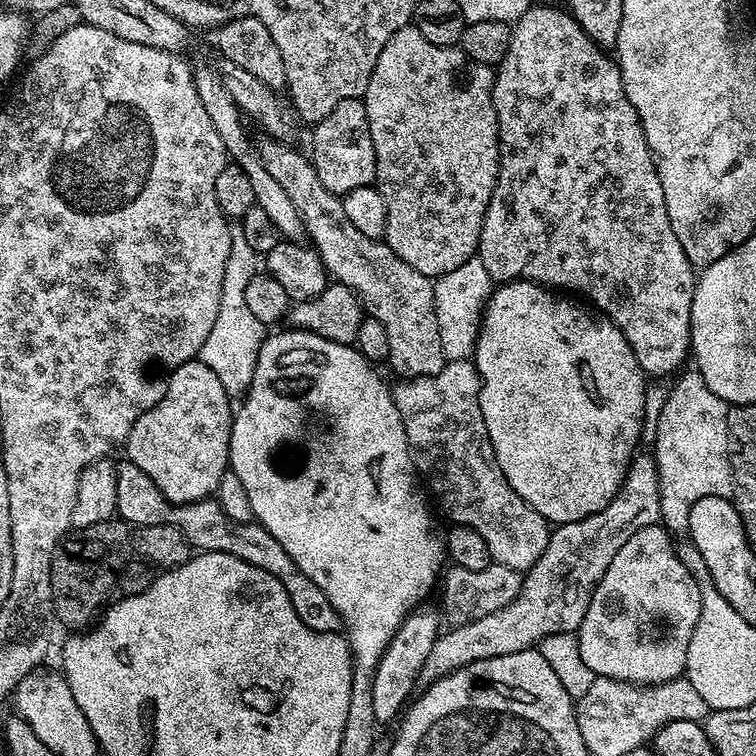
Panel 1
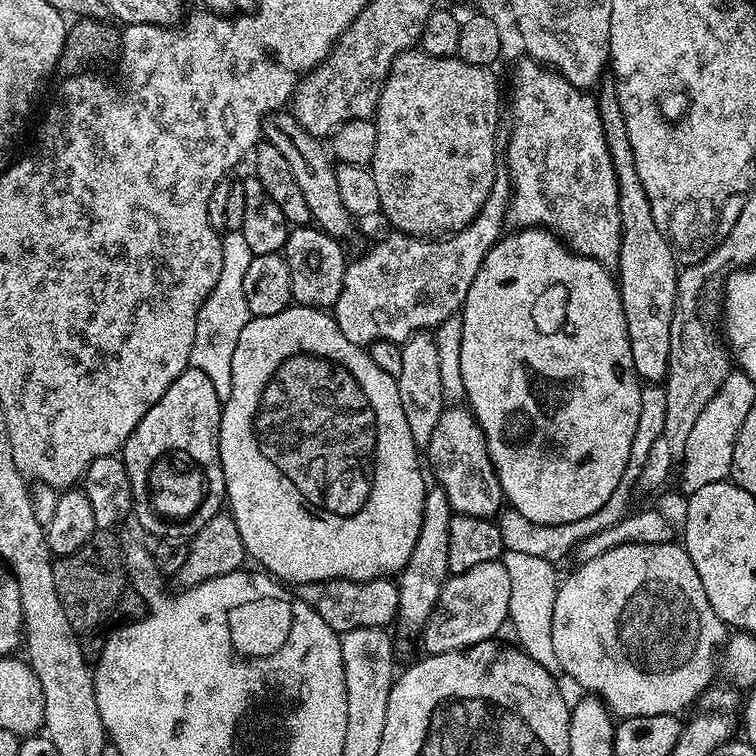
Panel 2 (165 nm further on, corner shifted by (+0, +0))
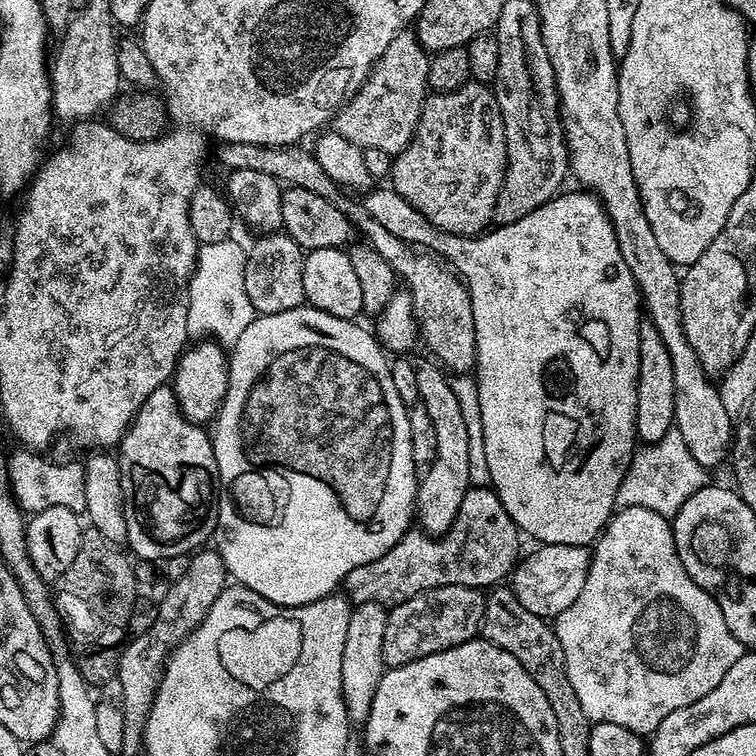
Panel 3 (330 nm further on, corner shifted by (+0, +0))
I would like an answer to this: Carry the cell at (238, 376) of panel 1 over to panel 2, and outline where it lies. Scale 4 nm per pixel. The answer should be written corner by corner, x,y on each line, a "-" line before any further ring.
240,232
225,233
222,239
224,242
222,274
219,275
217,286
214,286
214,290
199,311
190,366
202,370
210,378
223,404
229,400
233,390
234,349
238,346
238,337
242,334
243,327
252,317
246,303
245,291
242,290
242,283
253,254
249,250
246,238
243,238

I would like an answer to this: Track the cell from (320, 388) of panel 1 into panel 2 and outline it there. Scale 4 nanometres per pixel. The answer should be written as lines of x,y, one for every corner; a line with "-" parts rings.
289,306
289,308
282,310
278,314
270,314
269,316
252,316
251,319
246,322
246,326
242,329
242,334
238,337
238,346
234,349
232,382
233,390
230,393
230,398
222,404
220,409
220,457
222,458
222,470
224,471
226,508
238,526
238,534
242,534
245,553
247,553
251,559
253,556
253,558
261,564
257,565
259,565
267,575
273,578
292,576
291,583
293,585
309,584
312,580
342,579
359,580
363,582
366,580
392,578
399,574
399,572
401,572
406,566
406,562
410,562
410,554
414,551
414,542
418,542
418,530
422,530
422,506
424,505
426,483
424,484
424,476
420,473
420,464
422,468
422,456
416,447
414,438
410,438
410,429
406,423
406,413
402,410
402,398
398,398
396,377
386,374
386,370
382,370
376,365
374,358
370,358
370,354
367,350
359,344
350,342
350,338
346,338
346,334
342,334
342,330
338,326
335,315
329,314
327,311
318,308

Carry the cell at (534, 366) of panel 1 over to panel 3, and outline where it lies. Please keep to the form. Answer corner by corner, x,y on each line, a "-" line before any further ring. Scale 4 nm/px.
390,186
373,187
362,201
366,210
379,225
383,225
383,228
390,230
390,233
404,240
408,245
427,250
432,254
439,254
459,273
464,284
467,285
470,302
473,304
476,331
474,379
478,390
478,406
482,408
482,438
486,446
486,463
490,466
492,488
498,494
506,514
510,514
510,518
525,537
533,536
541,545
561,543
562,546
588,546
603,532
608,521
617,511
618,488
622,485
633,453
638,447
636,399
638,398
638,338
642,323
642,301
638,286
634,282
634,274
630,274
630,266
626,266
622,258
622,250
618,250
618,238
614,235
614,226
606,210
600,205
600,199
587,190
568,191
561,191
550,202
538,206
538,210
530,210
530,214
526,214
526,218
518,218
518,222
501,224
474,236
455,236
440,228
433,228
430,218
414,210
414,206
410,206
410,202
406,202
406,198
402,198
402,194
398,194

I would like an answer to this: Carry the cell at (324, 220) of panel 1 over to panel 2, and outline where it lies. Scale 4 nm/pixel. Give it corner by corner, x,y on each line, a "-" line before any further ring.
431,331
415,332
402,345
402,374
396,376
398,398
402,398
402,410
406,413
406,423
410,438
414,438
417,449
427,449
430,437
442,418
446,401
442,390
442,377
438,367
438,346

